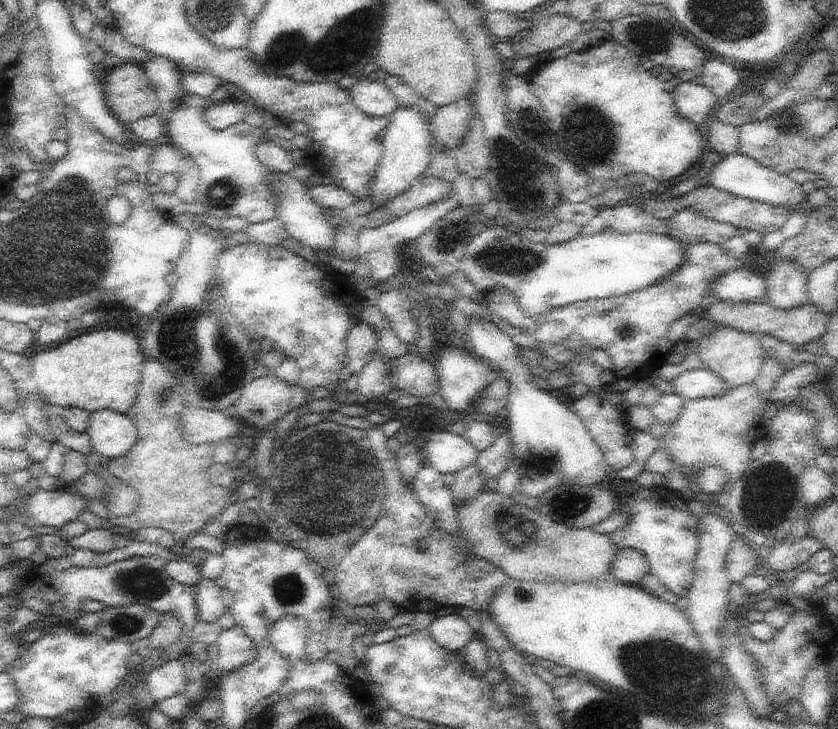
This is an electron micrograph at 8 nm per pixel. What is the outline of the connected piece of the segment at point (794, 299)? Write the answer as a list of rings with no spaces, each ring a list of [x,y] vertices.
[[[795,262],[778,263],[765,274],[767,302],[777,309],[791,309],[810,302],[808,273]]]

